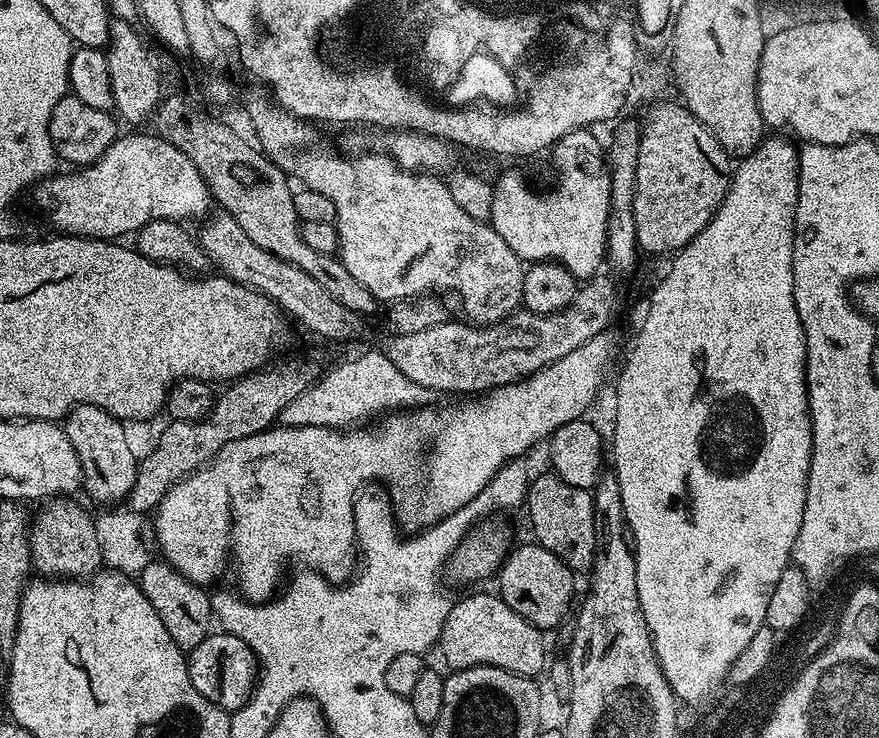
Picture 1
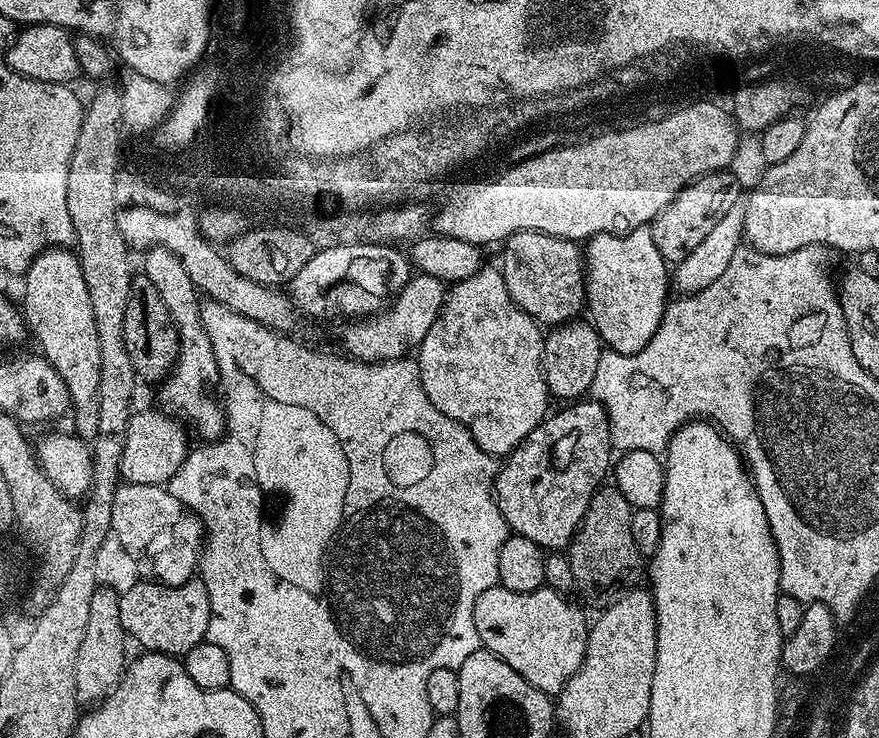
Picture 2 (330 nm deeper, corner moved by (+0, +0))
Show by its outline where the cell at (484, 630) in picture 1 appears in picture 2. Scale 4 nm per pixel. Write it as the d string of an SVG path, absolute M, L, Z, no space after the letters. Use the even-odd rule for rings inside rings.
M497 586L478 594L478 602L474 602L474 630L478 630L483 651L502 658L530 686L559 694L582 666L590 627L589 617L584 617L585 609L568 599L565 593L547 586L533 592L515 592Z

